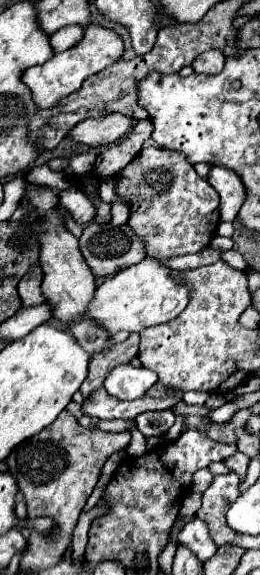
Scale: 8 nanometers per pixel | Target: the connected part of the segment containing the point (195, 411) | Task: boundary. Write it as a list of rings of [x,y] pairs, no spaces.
[[[178,403],[176,409],[178,409],[178,411],[176,411],[178,415],[200,415],[202,417],[207,417],[211,412],[205,405],[182,405],[182,403]]]

